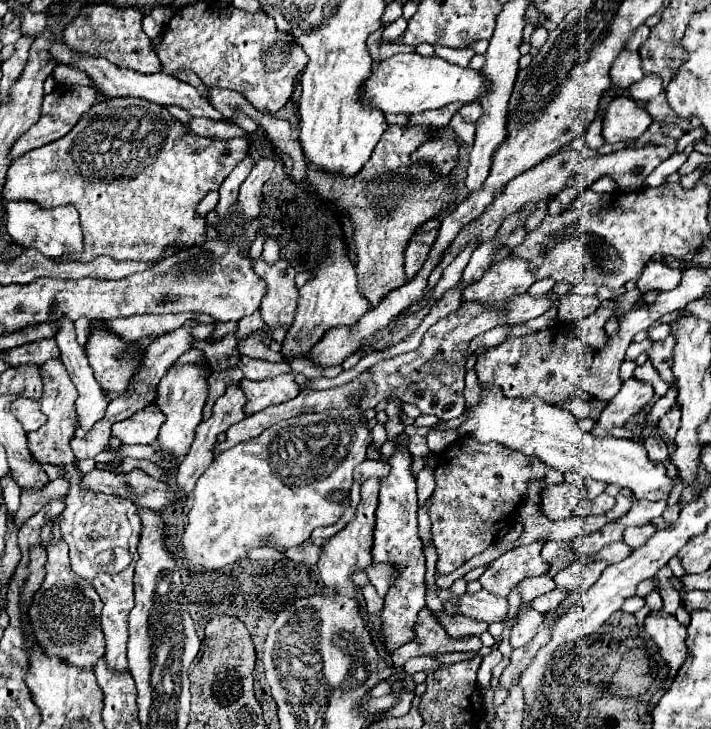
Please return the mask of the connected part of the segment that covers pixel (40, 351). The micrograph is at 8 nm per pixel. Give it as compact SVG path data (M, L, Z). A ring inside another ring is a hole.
M53 337L35 341L35 343L27 343L27 345L11 349L11 351L5 351L5 359L11 365L21 365L21 363L39 363L39 365L43 365L45 361L49 361L53 357L59 357L57 343L55 343Z

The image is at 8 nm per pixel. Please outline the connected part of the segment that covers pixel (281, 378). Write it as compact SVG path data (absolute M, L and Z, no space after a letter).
M283 373L277 377L267 377L263 381L241 379L241 391L245 391L245 415L253 415L265 407L295 399L299 395L299 385L295 383L291 373Z

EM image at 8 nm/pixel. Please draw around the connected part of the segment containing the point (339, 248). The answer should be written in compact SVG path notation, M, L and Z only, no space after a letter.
M333 239L333 241L329 241L329 251L323 253L321 263L315 269L313 279L299 289L295 321L281 345L283 357L287 361L309 357L309 351L319 343L319 339L329 329L339 327L339 325L355 327L357 319L361 319L361 315L365 315L365 311L369 311L369 303L357 289L355 265L349 261L345 243L341 239Z

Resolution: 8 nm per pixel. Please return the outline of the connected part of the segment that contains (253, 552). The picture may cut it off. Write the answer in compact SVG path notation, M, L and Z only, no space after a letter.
M259 547L259 548L251 548L248 550L247 557L253 560L267 560L273 559L277 561L277 559L281 559L281 557L285 557L284 554L269 548L269 547Z

